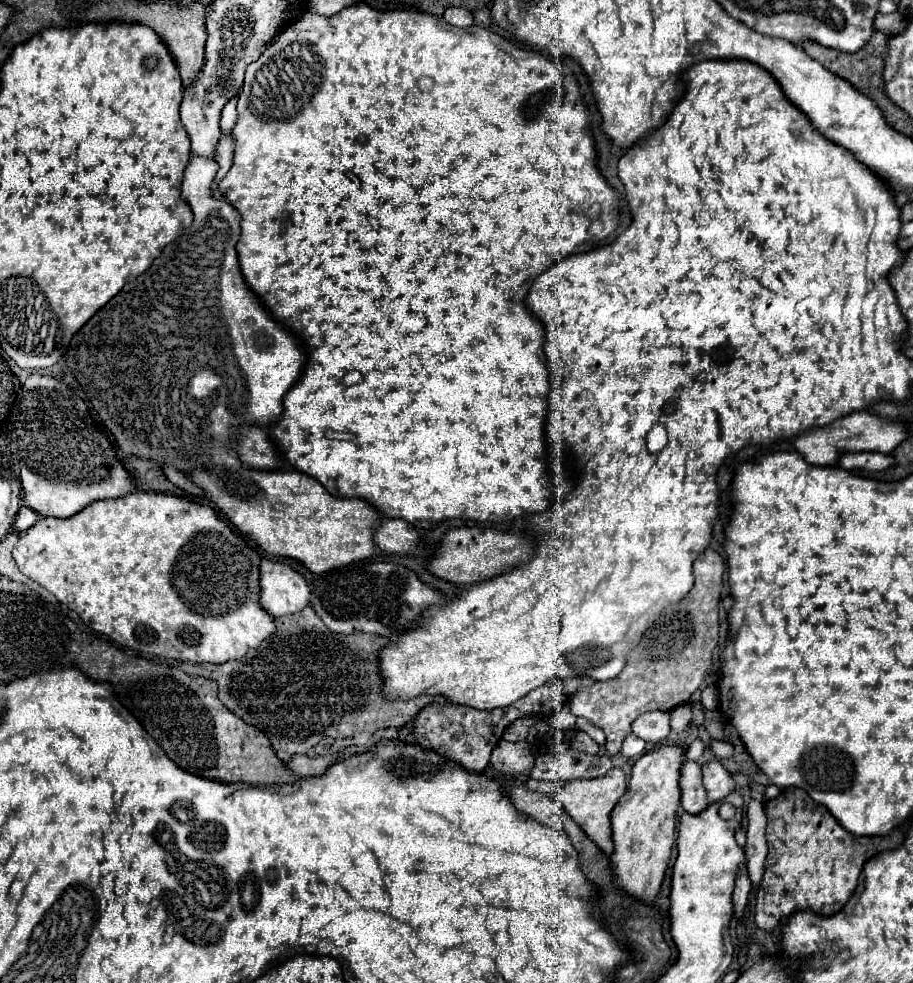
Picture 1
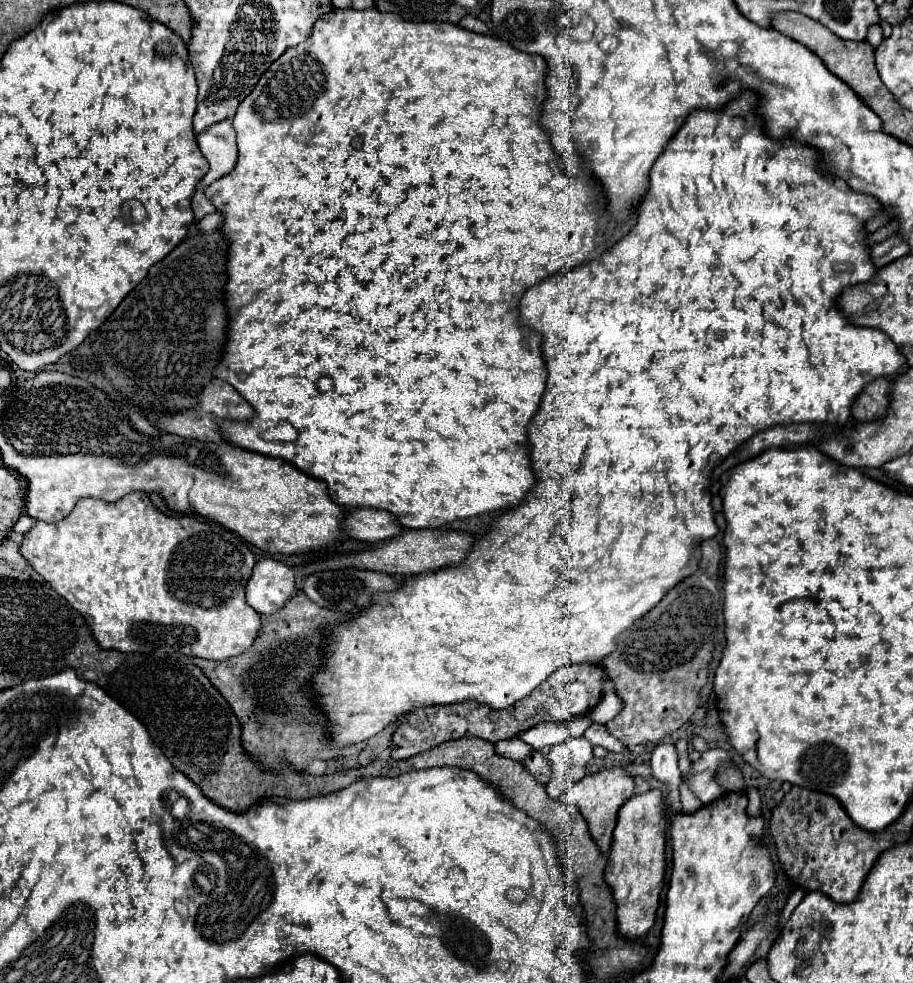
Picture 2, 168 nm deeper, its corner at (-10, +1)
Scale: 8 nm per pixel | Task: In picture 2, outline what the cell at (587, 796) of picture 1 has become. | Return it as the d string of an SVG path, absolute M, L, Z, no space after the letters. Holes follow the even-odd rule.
M613 767L613 769L605 769L605 771L597 773L597 775L585 775L581 781L573 783L559 797L559 801L575 805L581 811L581 815L587 821L589 833L595 839L597 847L603 853L609 853L611 841L613 841L613 829L615 829L615 823L617 823L617 811L633 795L633 789L635 789L633 777L623 767Z

